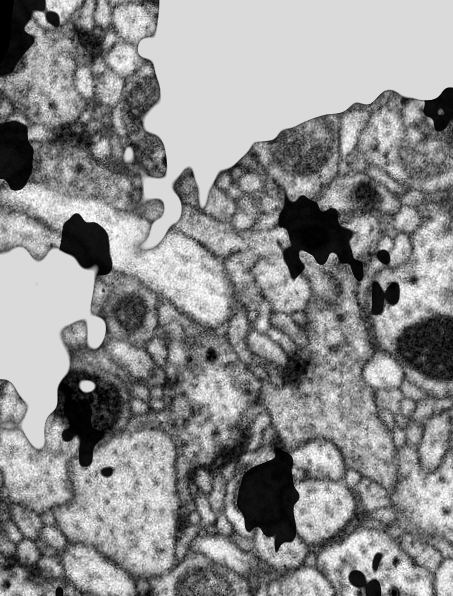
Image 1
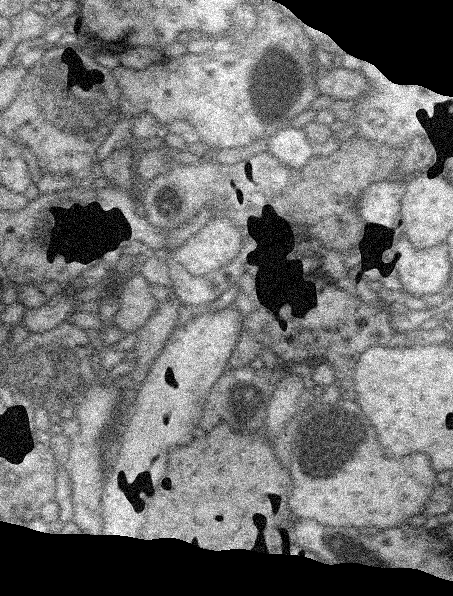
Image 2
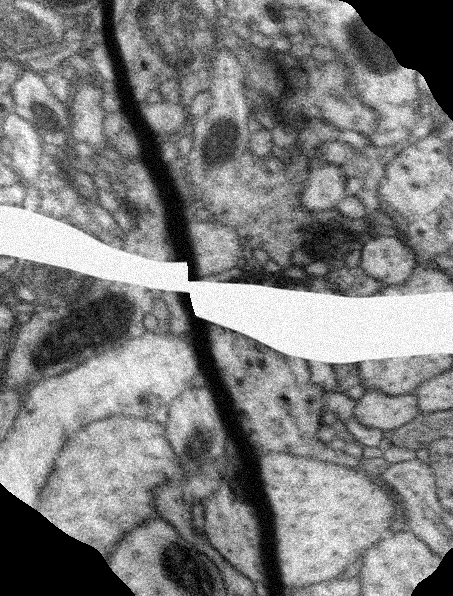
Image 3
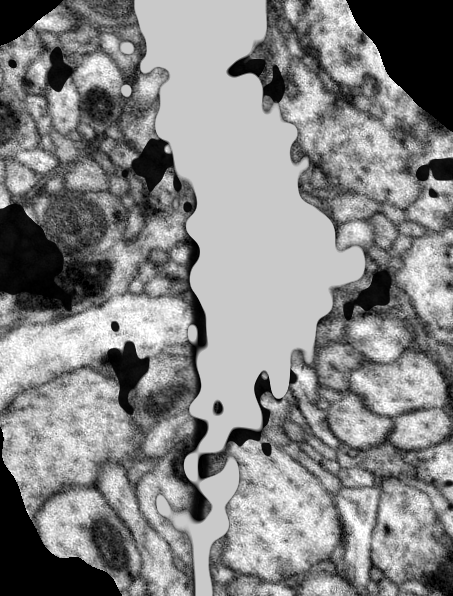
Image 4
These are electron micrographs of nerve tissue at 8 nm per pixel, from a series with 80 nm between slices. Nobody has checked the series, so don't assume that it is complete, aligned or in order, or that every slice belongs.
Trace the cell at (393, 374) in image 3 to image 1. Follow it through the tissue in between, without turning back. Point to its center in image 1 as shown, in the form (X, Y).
(317, 509)

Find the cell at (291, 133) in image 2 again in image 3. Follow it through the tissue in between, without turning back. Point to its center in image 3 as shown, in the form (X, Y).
(324, 191)

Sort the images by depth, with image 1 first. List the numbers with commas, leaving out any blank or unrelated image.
1, 2, 4, 3

